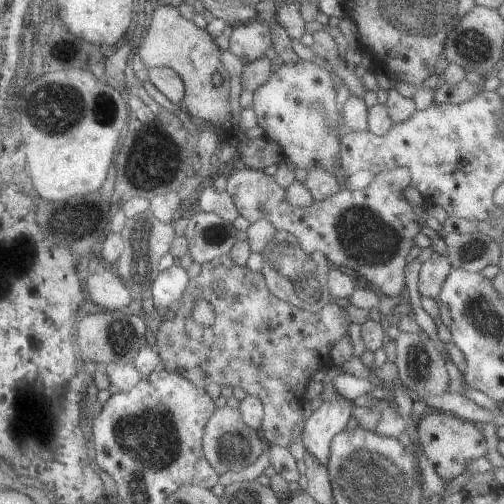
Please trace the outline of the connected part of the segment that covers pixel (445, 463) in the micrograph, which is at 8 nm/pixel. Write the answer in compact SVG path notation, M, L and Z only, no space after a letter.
M433 410L426 412L422 417L414 422L418 442L423 448L425 458L443 482L451 481L455 476L464 472L469 461L483 457L486 454L485 438L481 435L479 426L471 421Z

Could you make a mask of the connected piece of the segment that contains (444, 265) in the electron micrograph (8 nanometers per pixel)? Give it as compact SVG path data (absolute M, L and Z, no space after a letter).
M433 252L418 270L418 293L435 300L442 282L447 278L451 269L451 265L445 255Z

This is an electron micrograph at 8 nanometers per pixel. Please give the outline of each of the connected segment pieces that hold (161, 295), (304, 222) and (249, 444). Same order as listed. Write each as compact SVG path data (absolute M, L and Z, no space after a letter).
M172 264L166 270L158 271L149 289L155 308L164 311L175 306L188 282L187 271L180 266Z
M234 165L226 174L225 192L231 196L238 214L249 224L259 218L267 219L277 231L292 234L300 249L310 255L312 252L321 253L336 267L351 268L369 282L374 290L382 297L397 297L404 288L405 255L414 245L413 237L419 232L417 216L411 211L411 206L402 197L402 190L410 184L410 174L405 167L382 170L373 176L370 183L360 190L341 188L339 192L324 198L322 201L313 201L311 206L296 207L282 202L282 191L273 177L263 171L253 170L249 167Z
M227 405L216 408L209 416L203 427L200 445L205 460L209 466L213 467L213 470L216 470L218 475L249 466L267 447L267 443L258 431L245 426L238 409L230 408Z

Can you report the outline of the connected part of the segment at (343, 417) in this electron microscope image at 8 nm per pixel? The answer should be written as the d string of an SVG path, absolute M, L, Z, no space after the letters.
M336 394L335 397L328 401L323 401L319 408L310 416L304 420L302 426L302 433L300 434L300 440L305 451L312 455L317 462L325 465L329 456L329 445L333 436L338 432L345 431L345 424L347 420L351 418L351 410L353 404L347 399L344 399L341 395Z

